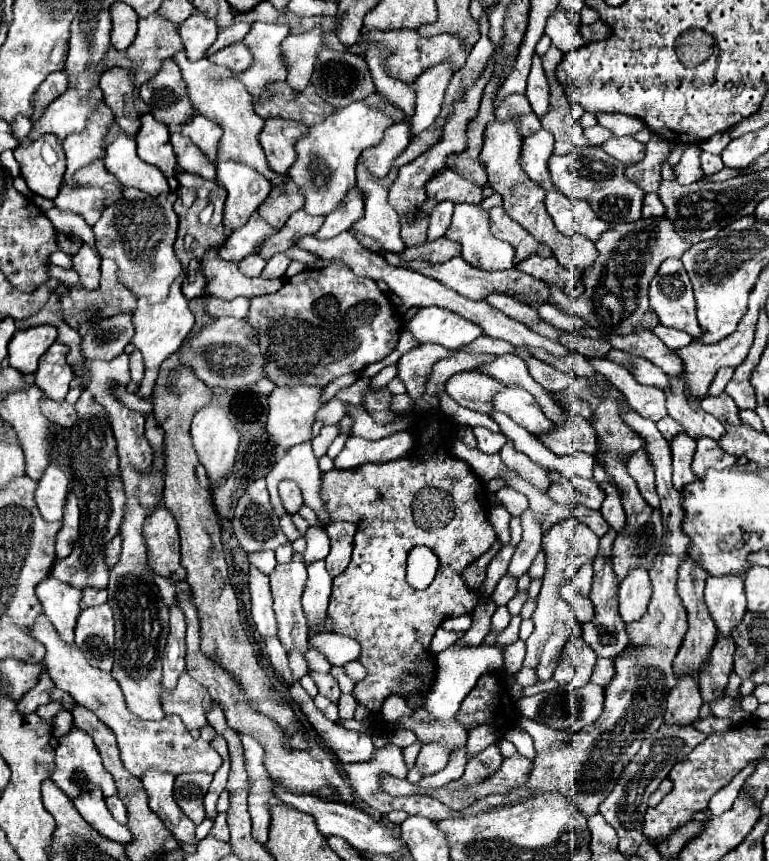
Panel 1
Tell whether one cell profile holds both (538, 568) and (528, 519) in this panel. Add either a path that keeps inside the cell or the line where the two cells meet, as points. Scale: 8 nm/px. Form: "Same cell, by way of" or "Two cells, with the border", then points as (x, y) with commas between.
Two cells, with the border (529, 572), (533, 560), (536, 558), (536, 555), (540, 552), (541, 548)

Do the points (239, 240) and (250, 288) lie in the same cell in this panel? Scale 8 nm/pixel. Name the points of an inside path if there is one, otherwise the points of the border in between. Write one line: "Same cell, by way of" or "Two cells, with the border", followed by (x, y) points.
Two cells, with the border (218, 249), (218, 253), (220, 254), (220, 257), (222, 257), (222, 259), (225, 259), (226, 261), (233, 261), (237, 264)

